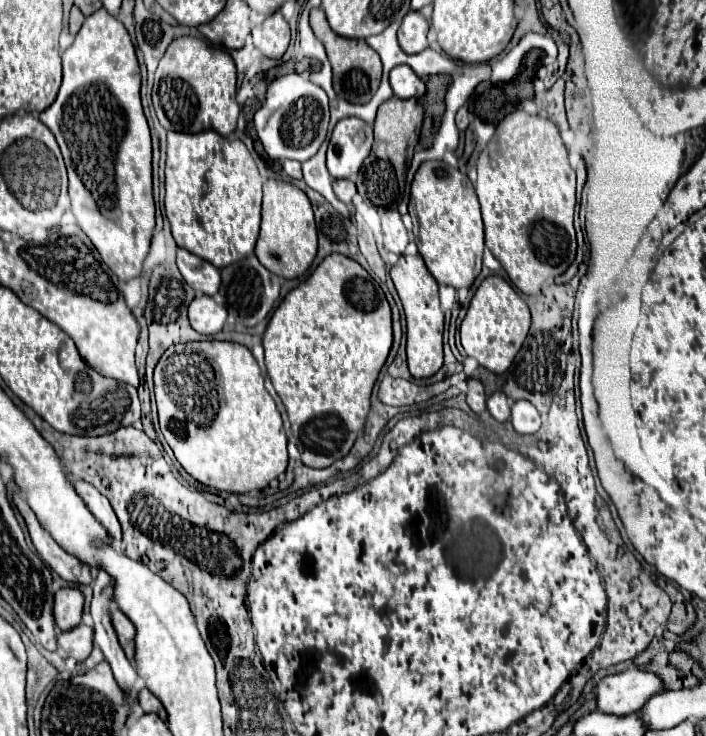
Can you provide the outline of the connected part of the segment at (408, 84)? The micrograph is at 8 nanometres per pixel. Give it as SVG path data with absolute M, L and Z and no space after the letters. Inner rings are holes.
M396 66L390 72L390 86L394 90L394 96L408 100L408 98L420 98L426 92L424 82L410 70L410 66Z

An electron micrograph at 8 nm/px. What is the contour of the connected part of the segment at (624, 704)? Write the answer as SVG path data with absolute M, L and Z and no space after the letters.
M644 670L610 674L596 684L596 710L614 716L634 714L660 690L664 690L660 678Z

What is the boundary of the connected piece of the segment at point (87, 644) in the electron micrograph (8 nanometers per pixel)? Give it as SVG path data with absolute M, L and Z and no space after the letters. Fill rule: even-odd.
M80 624L68 632L58 634L58 648L62 648L76 662L84 662L90 656L90 650L94 648L92 638L94 638L94 628Z

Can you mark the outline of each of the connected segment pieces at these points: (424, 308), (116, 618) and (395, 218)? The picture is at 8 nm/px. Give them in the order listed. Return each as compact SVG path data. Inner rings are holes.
M400 256L400 260L390 270L392 282L398 290L400 302L406 314L408 326L408 340L406 340L406 354L408 354L408 368L414 378L428 378L436 374L442 366L442 332L444 332L444 312L438 300L438 284L428 272L424 260L416 256Z
M112 606L112 624L116 628L118 640L128 656L128 660L134 660L134 624L130 622L130 618L126 618L122 614L122 610L118 610L118 606Z
M388 210L382 216L382 234L384 234L384 246L394 254L404 254L408 246L408 232L402 224L402 218L398 210Z

